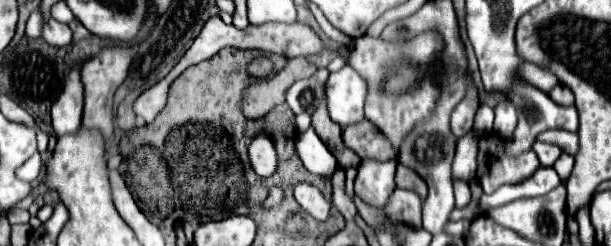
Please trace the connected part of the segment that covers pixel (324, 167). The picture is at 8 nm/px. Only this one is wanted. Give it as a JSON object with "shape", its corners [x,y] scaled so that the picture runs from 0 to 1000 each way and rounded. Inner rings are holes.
{"shape":[[[504,520],[501,537],[494,537],[484,561],[484,626],[494,650],[498,683],[517,715],[540,724],[547,707],[547,691],[553,683],[550,642],[530,593],[530,577],[520,561],[514,520]]]}

